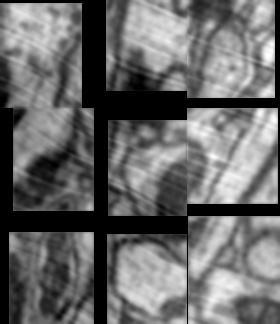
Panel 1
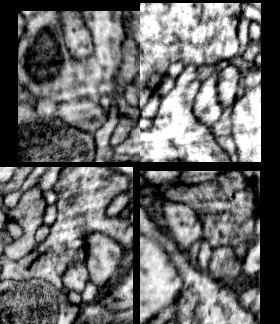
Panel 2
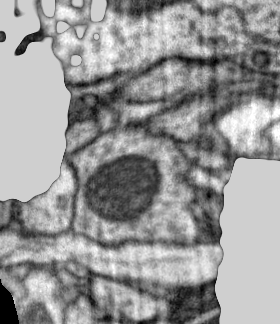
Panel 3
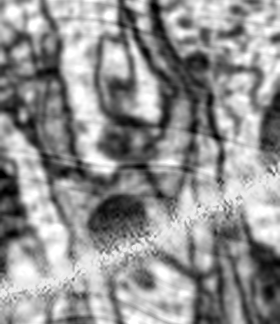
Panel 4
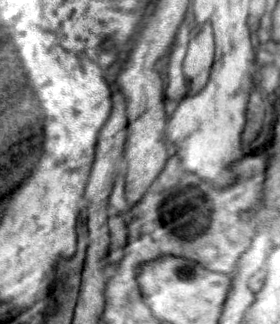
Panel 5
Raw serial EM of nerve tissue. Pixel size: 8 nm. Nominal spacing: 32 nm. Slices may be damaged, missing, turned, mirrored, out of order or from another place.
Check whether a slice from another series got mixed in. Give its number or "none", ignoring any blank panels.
2

